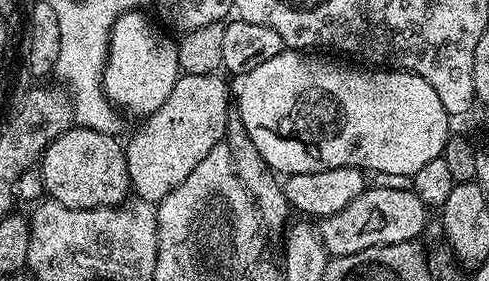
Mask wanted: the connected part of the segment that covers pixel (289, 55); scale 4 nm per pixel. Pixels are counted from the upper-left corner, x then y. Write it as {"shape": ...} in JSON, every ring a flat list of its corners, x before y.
{"shape":[[285,49,278,53,278,57,270,57,263,65,258,65,258,69,250,69,250,73,239,76,240,83,240,111,238,117,258,153,267,161,268,166,281,176,287,177,298,173,318,173,319,171,329,171,330,169,342,169,343,167,358,167,365,173,375,173,376,175,407,175,409,177,418,173,426,161,434,161,441,158,444,146,450,136,450,117,438,101,438,93,422,81,414,71,402,71,399,69,369,69,364,67,351,67,348,63,339,63,336,59,323,59,320,53,305,53,300,49]]}

